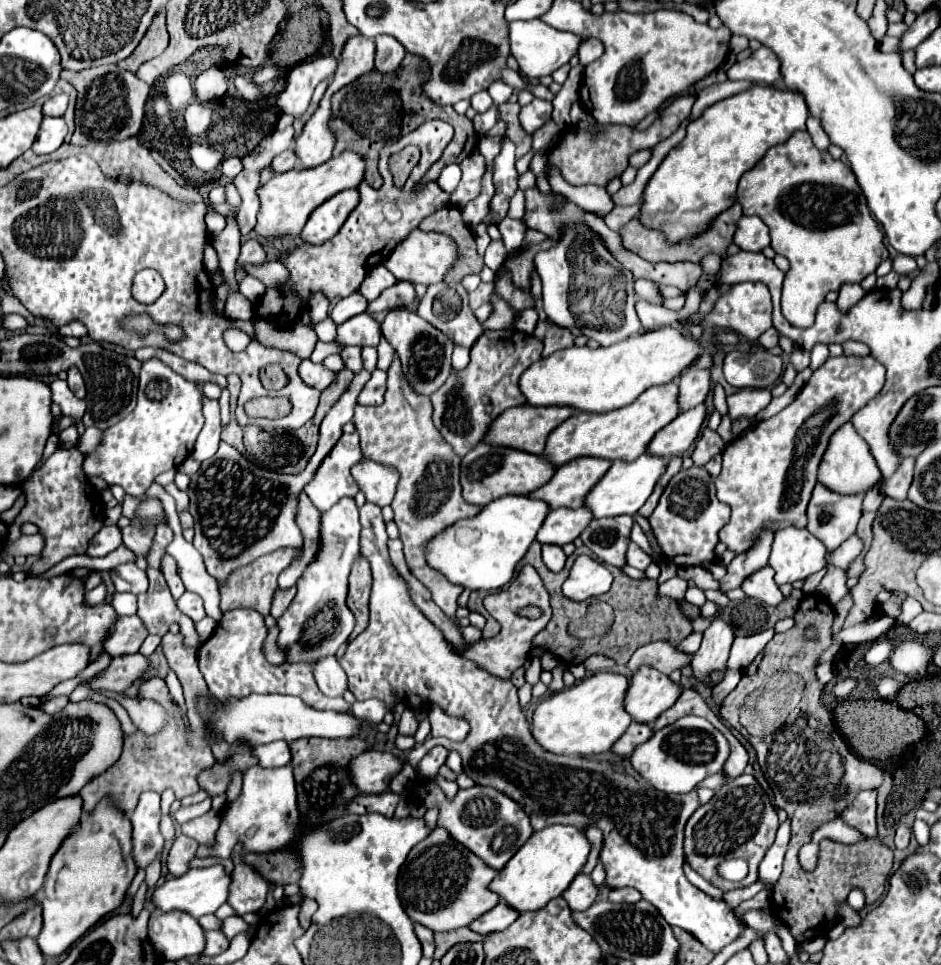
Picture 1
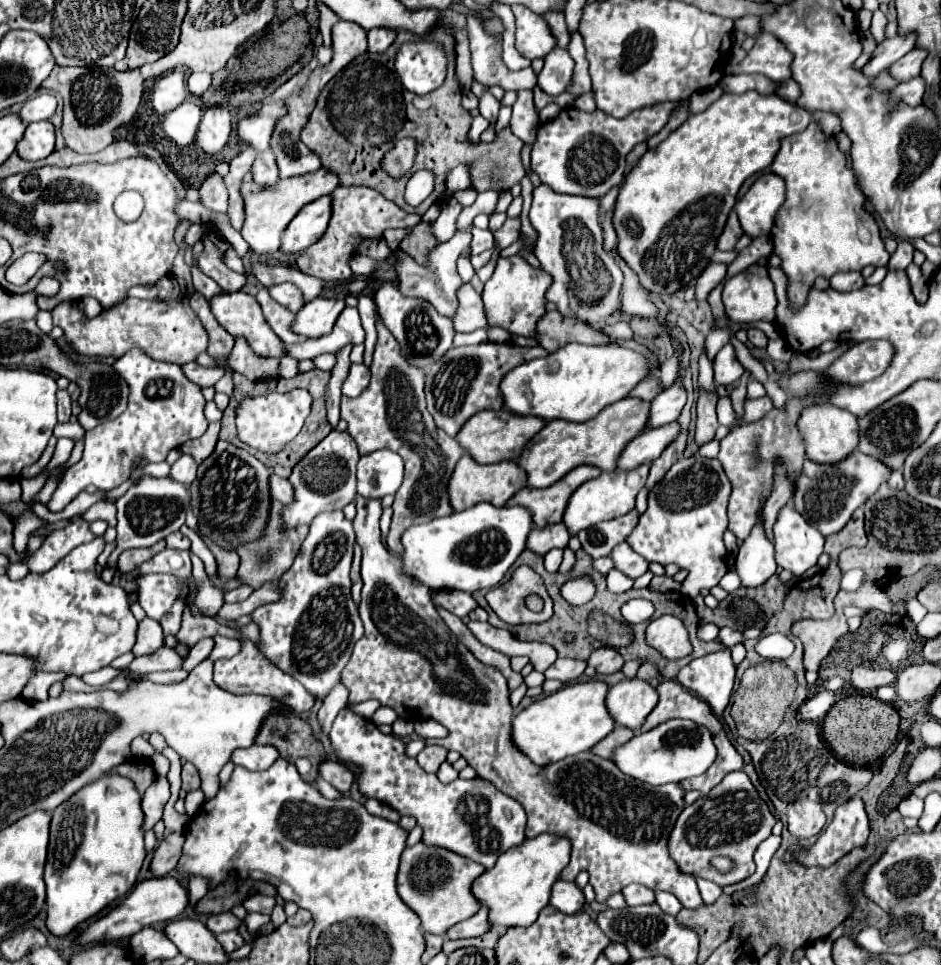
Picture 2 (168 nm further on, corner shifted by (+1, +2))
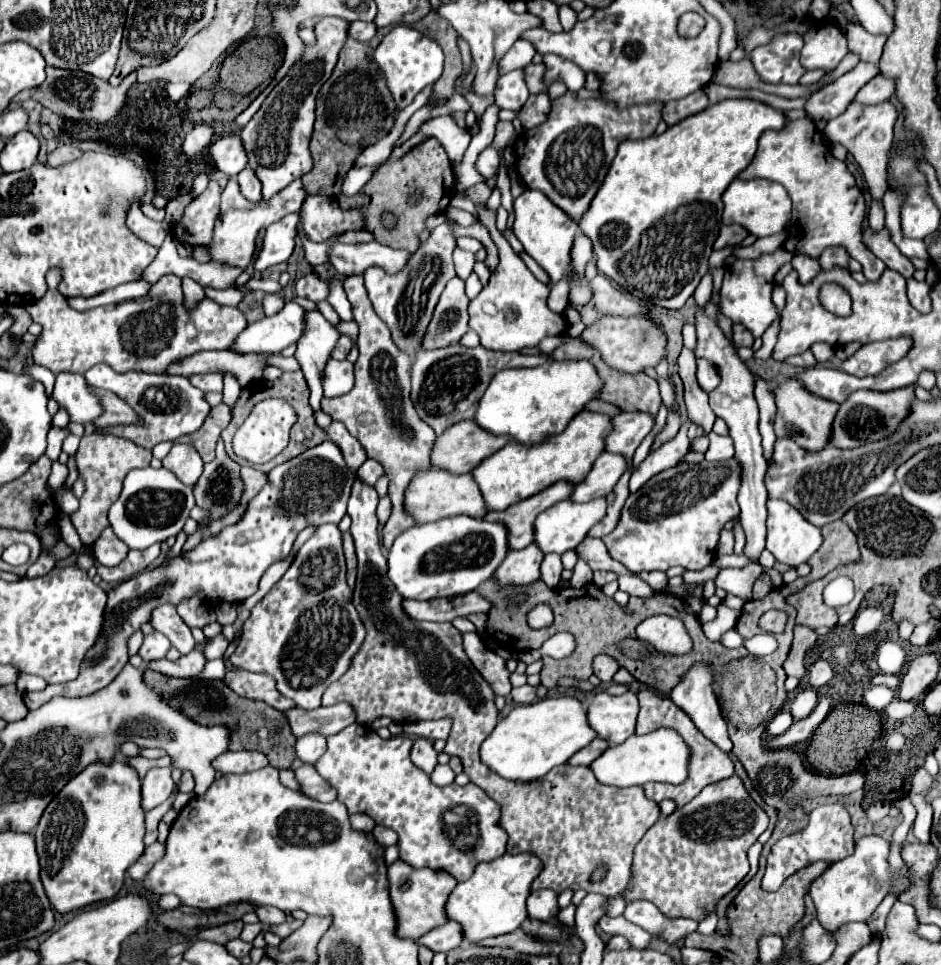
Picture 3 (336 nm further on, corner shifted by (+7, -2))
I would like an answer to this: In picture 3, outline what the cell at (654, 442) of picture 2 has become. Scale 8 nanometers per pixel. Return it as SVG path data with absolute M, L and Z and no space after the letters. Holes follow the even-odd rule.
M602 453L594 461L588 477L574 485L568 499L574 503L586 503L586 501L604 497L608 495L608 491L612 491L612 487L616 485L616 481L624 471L626 471L626 463L624 459L620 459L620 455Z

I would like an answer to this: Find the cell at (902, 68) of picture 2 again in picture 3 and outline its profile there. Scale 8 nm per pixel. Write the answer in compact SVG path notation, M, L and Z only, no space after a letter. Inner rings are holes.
M876 75L874 79L870 79L854 97L856 103L862 105L878 105L882 101L886 101L890 95L894 95L894 81L886 79L884 75Z

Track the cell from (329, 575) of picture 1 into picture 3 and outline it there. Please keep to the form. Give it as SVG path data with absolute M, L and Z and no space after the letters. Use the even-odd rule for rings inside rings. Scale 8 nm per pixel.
M328 523L318 527L314 537L300 547L284 577L254 605L250 617L242 625L242 637L236 651L230 655L230 663L238 669L274 677L276 687L284 697L292 699L298 707L316 709L320 707L322 693L350 669L352 657L364 643L364 637L366 629L352 605L352 589L346 583L342 533L338 525Z

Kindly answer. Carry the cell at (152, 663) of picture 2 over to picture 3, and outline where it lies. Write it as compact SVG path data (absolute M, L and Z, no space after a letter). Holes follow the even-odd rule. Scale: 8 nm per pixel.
M192 651L190 655L180 657L176 663L168 659L160 659L156 663L148 663L146 667L152 667L154 671L160 671L164 675L176 675L176 677L198 677L206 665L206 657L200 651Z

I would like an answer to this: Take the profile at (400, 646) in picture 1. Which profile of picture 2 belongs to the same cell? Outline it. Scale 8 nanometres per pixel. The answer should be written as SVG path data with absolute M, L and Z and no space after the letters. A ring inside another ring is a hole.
M356 497L356 509L358 513L354 517L354 531L356 543L362 547L364 589L360 603L360 619L364 623L364 635L356 643L354 653L342 671L342 683L350 691L348 703L358 705L368 699L378 699L382 705L392 707L399 718L413 721L419 719L420 715L440 721L450 731L450 735L446 738L427 739L426 745L442 745L448 751L458 751L482 779L490 781L496 789L516 799L524 810L528 811L526 837L536 837L540 833L566 835L572 843L572 859L562 871L560 879L574 881L578 871L586 869L590 873L590 885L596 891L598 903L608 901L610 895L620 893L630 883L640 883L652 891L668 891L676 895L682 907L686 909L704 907L694 877L680 871L680 867L668 853L670 833L678 815L686 807L684 789L680 789L680 785L668 785L672 789L670 793L668 787L660 787L658 793L658 787L624 775L612 761L602 759L590 751L576 757L566 757L558 763L550 763L544 767L534 765L512 741L510 733L514 709L508 699L510 691L504 675L496 667L478 663L478 659L474 659L474 655L470 655L466 647L460 647L454 635L450 635L452 631L446 627L446 623L442 623L440 615L434 611L430 589L418 579L410 579L410 575L404 573L402 559L392 555L384 547L378 527L382 515L380 501Z

